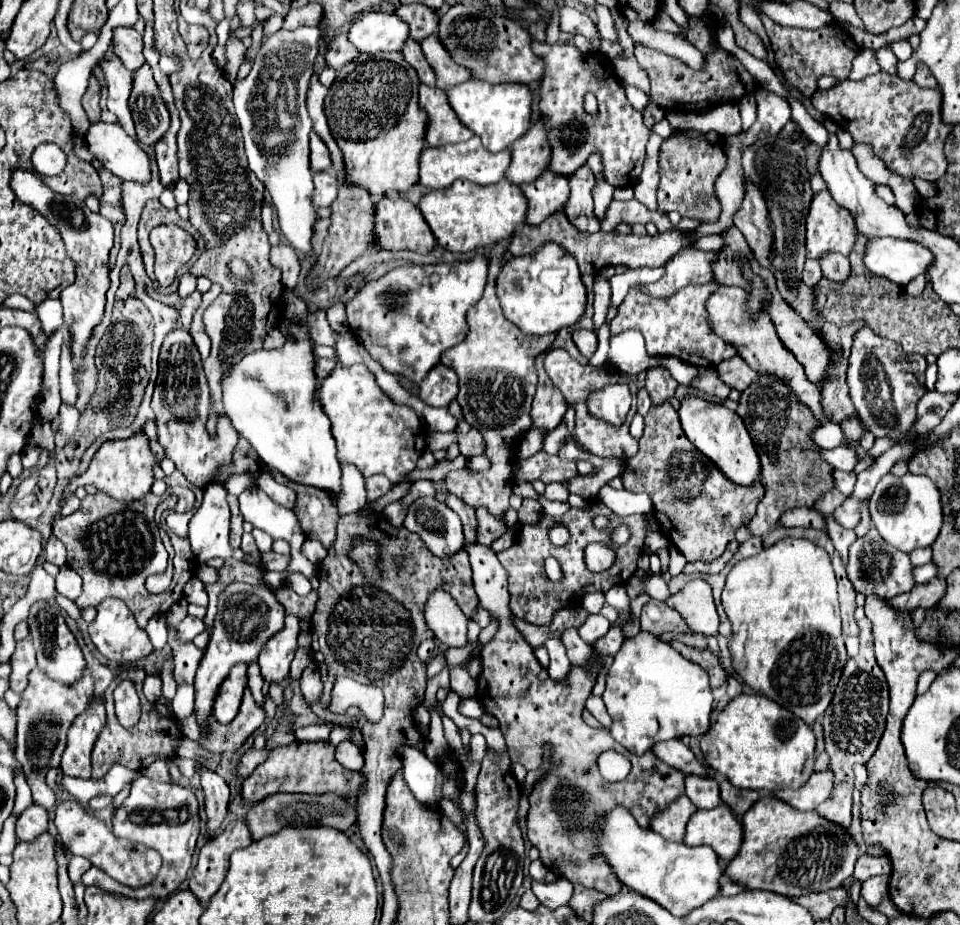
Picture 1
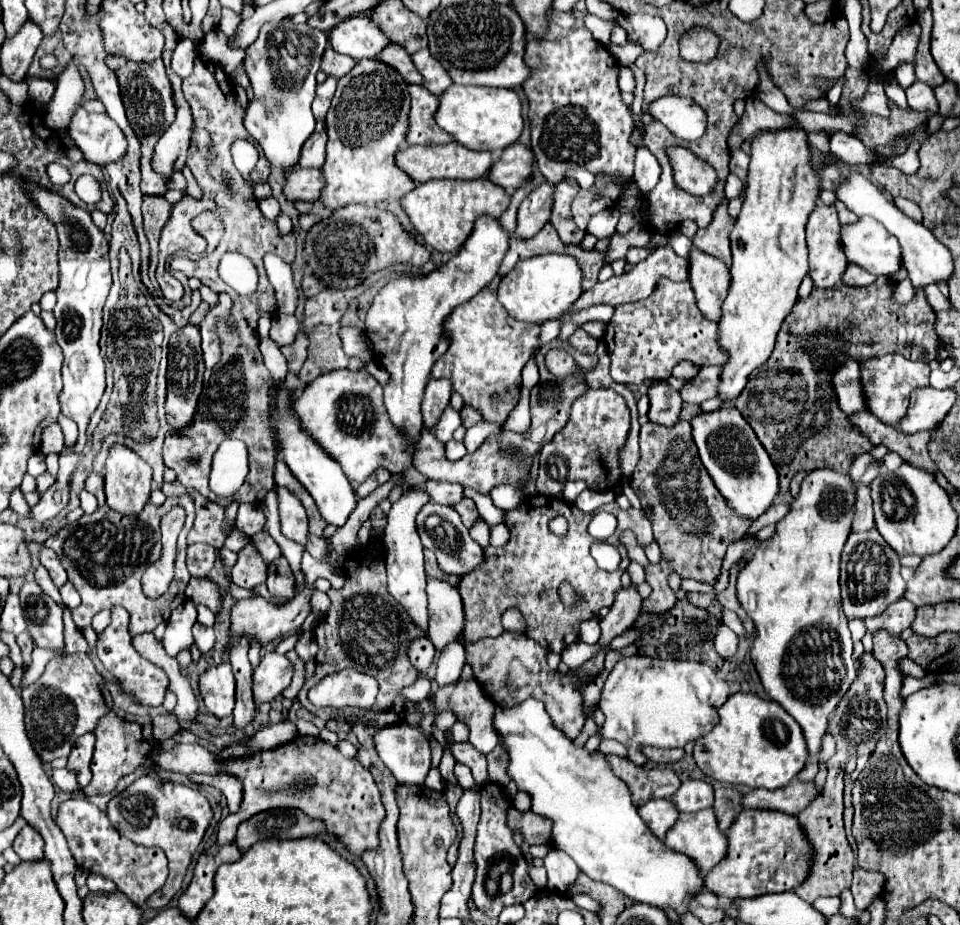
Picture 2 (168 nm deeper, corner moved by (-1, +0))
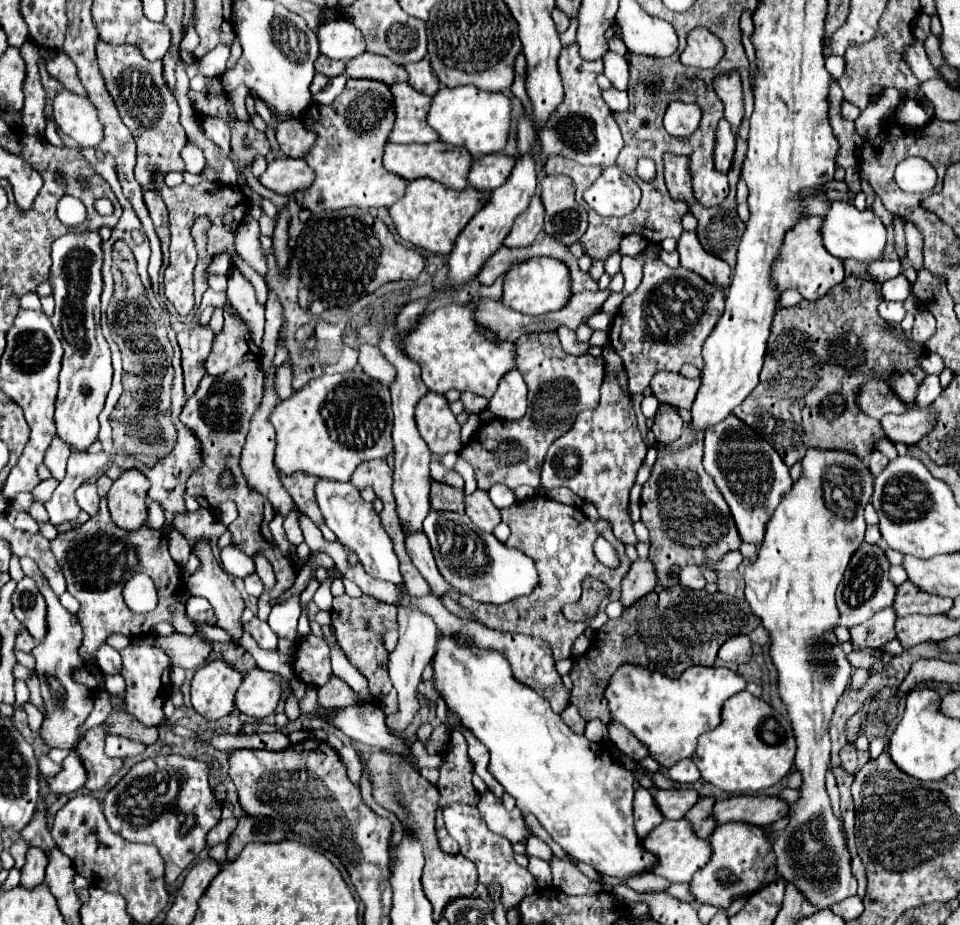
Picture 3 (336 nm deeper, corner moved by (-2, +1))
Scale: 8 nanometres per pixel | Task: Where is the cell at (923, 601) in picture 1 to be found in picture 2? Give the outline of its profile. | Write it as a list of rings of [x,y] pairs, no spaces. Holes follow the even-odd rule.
[[[900,598],[900,602],[888,606],[884,614],[878,614],[876,618],[866,618],[864,624],[870,632],[876,632],[878,628],[886,628],[892,636],[900,636],[902,630],[912,626],[912,618],[916,618],[916,606],[910,604],[910,600]]]

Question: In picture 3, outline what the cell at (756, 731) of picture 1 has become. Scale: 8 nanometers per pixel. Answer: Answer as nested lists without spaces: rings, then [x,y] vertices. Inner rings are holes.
[[[741,691],[723,703],[721,723],[711,733],[699,737],[693,763],[707,783],[723,791],[757,793],[787,777],[793,767],[795,749],[797,745],[787,717],[749,691]]]

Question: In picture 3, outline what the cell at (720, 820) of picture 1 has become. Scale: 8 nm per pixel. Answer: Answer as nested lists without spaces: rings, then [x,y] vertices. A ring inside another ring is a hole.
[[[685,819],[663,821],[661,825],[657,825],[657,829],[653,829],[653,833],[649,833],[649,837],[641,839],[641,847],[657,857],[657,869],[653,869],[655,875],[665,877],[671,883],[689,883],[693,873],[705,867],[711,855],[709,841],[699,839],[689,827],[691,825]]]

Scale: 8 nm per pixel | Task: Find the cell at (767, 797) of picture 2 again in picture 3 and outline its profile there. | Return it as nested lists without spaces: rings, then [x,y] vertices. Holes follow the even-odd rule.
[[[737,795],[731,799],[717,801],[713,805],[713,817],[717,825],[741,821],[757,827],[771,825],[777,819],[783,819],[789,811],[789,803],[779,797],[765,795]]]

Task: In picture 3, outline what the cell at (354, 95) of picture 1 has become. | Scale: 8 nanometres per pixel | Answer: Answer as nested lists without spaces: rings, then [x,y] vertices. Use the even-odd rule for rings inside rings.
[[[349,79],[343,93],[331,105],[311,105],[301,123],[317,135],[317,141],[301,157],[315,171],[315,181],[309,189],[293,193],[299,207],[313,213],[345,207],[391,207],[403,197],[407,181],[389,173],[381,163],[387,135],[395,123],[389,85],[369,79]]]

